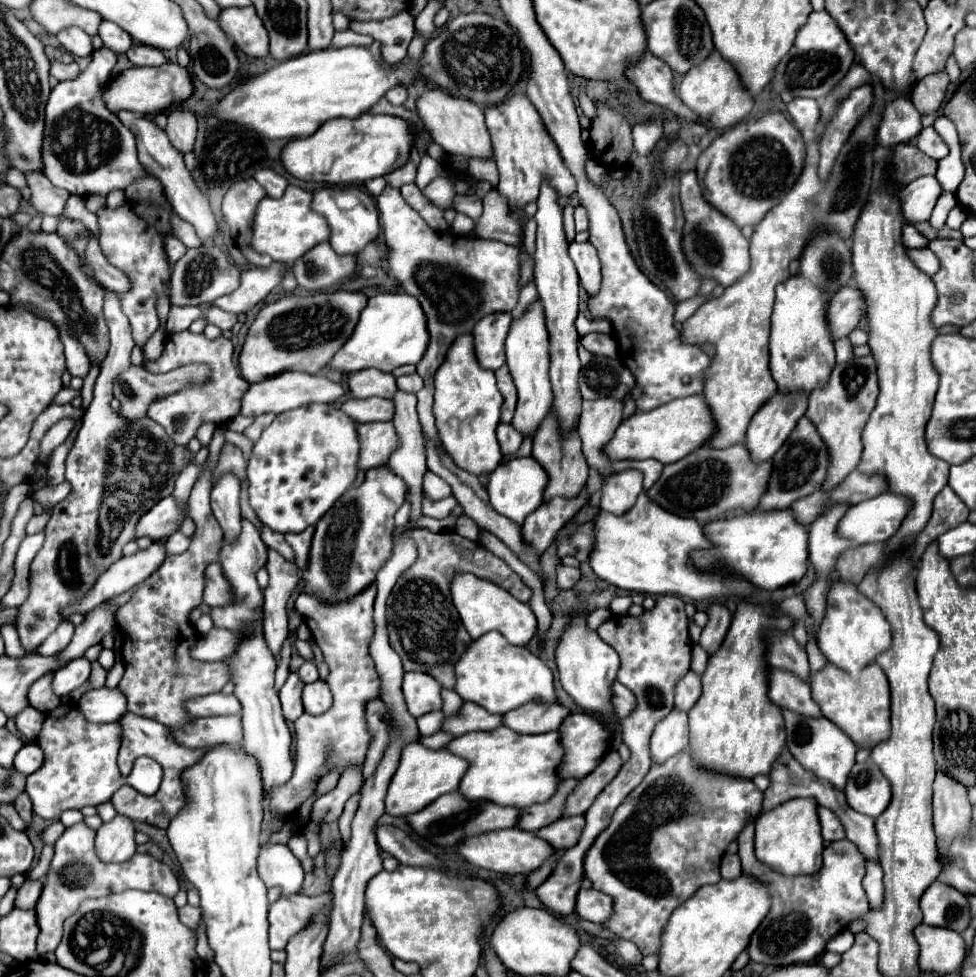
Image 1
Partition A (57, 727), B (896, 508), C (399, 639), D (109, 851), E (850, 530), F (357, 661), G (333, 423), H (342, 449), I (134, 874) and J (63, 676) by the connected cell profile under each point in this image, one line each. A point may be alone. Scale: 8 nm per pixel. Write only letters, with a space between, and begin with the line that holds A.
A
B E
C
D
F
G H
I
J

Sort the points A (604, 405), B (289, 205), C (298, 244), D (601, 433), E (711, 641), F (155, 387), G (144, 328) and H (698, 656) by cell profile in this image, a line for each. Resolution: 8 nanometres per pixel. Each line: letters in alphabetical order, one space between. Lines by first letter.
A D
B C
E
F
G
H

